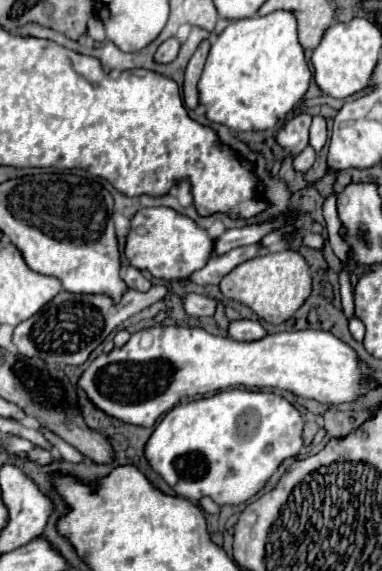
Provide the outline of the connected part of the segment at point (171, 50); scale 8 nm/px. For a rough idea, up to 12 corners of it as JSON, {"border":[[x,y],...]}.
{"border":[[176,38],[160,44],[154,60],[170,64],[180,50]]}

